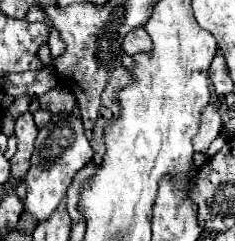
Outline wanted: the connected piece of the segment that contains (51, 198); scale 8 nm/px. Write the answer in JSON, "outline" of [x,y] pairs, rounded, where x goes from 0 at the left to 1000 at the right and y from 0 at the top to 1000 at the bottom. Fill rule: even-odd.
{"outline":[[[234,473],[217,506],[166,539],[166,564],[149,581],[149,631],[132,647],[132,697],[106,730],[115,755],[115,822],[106,822],[106,871],[140,888],[166,921],[200,913],[217,880],[251,855],[251,838],[277,822],[285,780],[311,747],[311,730],[396,656],[396,614],[362,564],[353,506],[319,473]]]}

